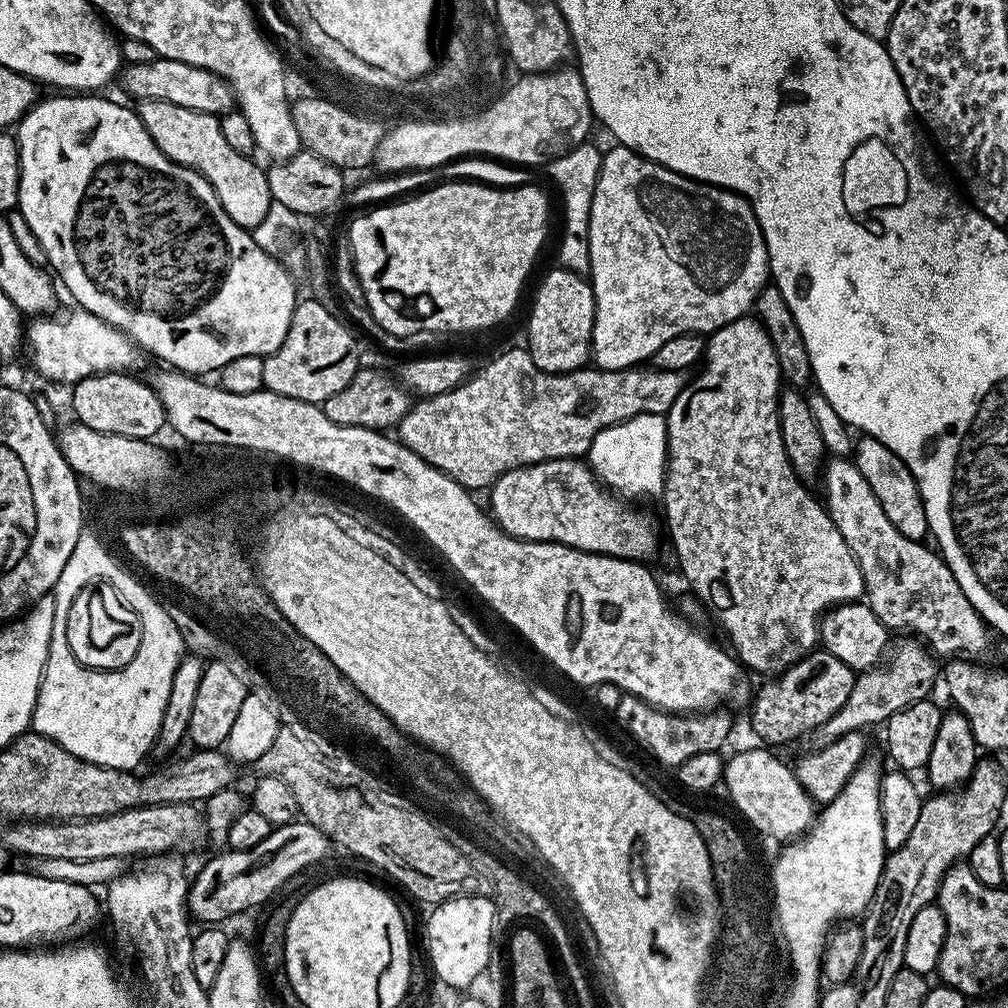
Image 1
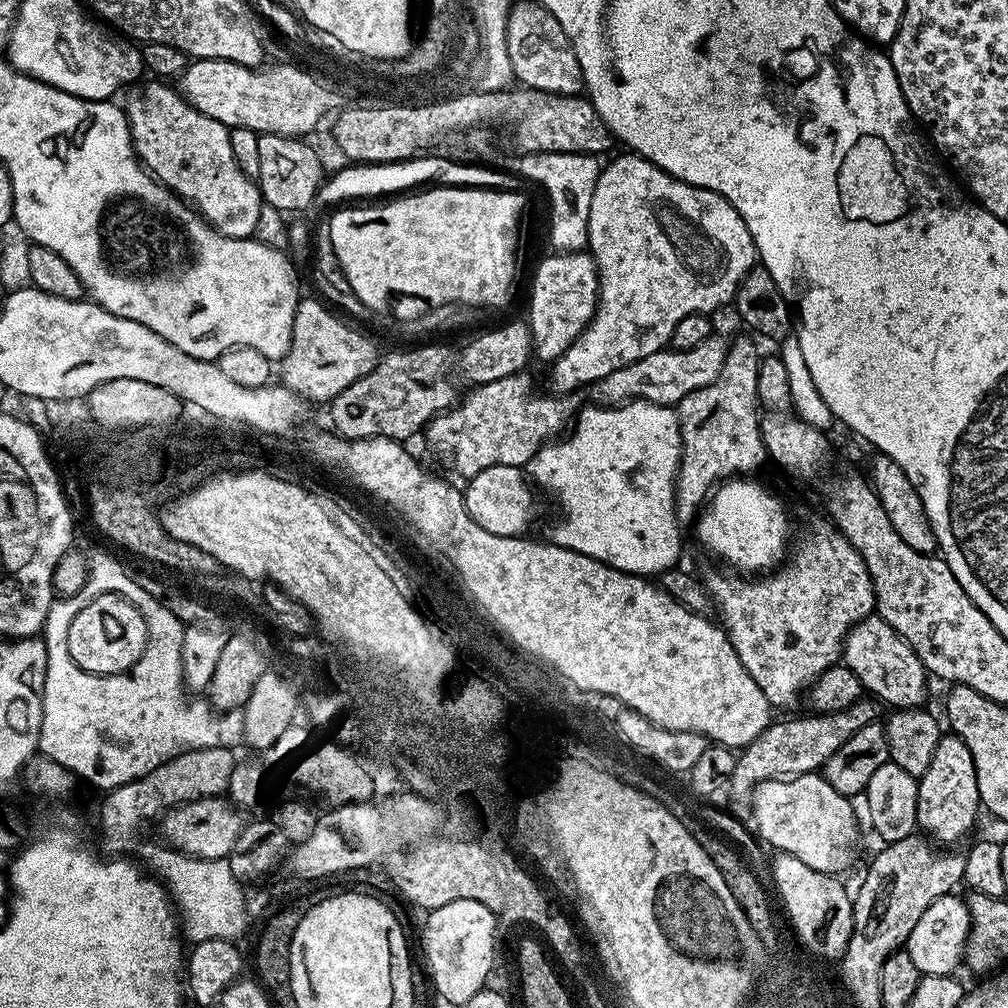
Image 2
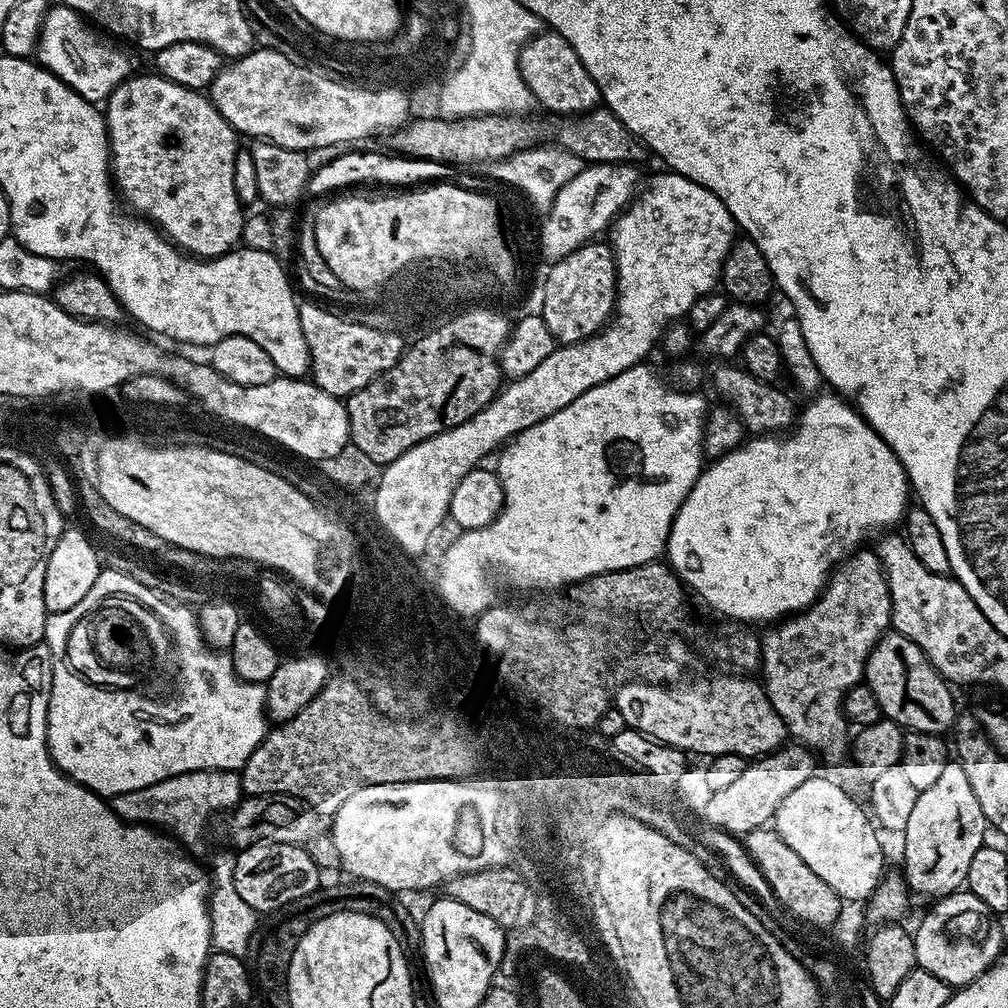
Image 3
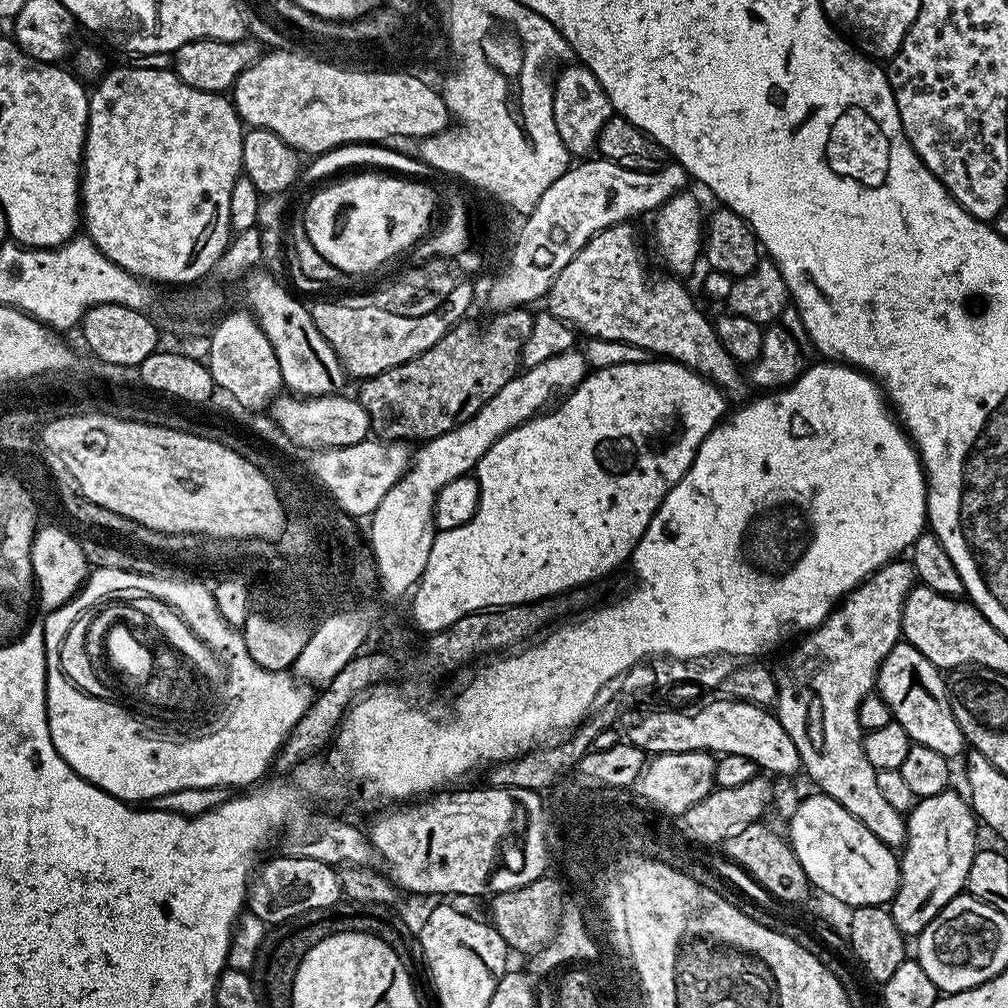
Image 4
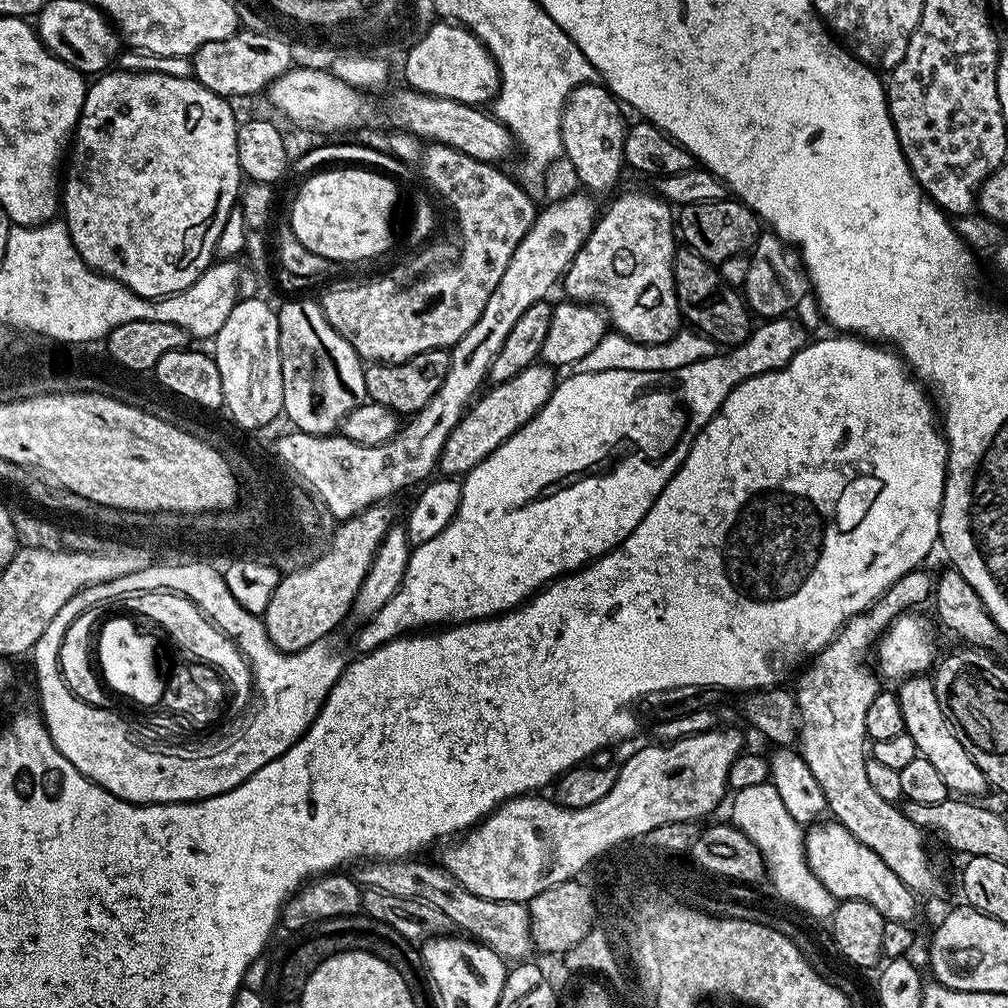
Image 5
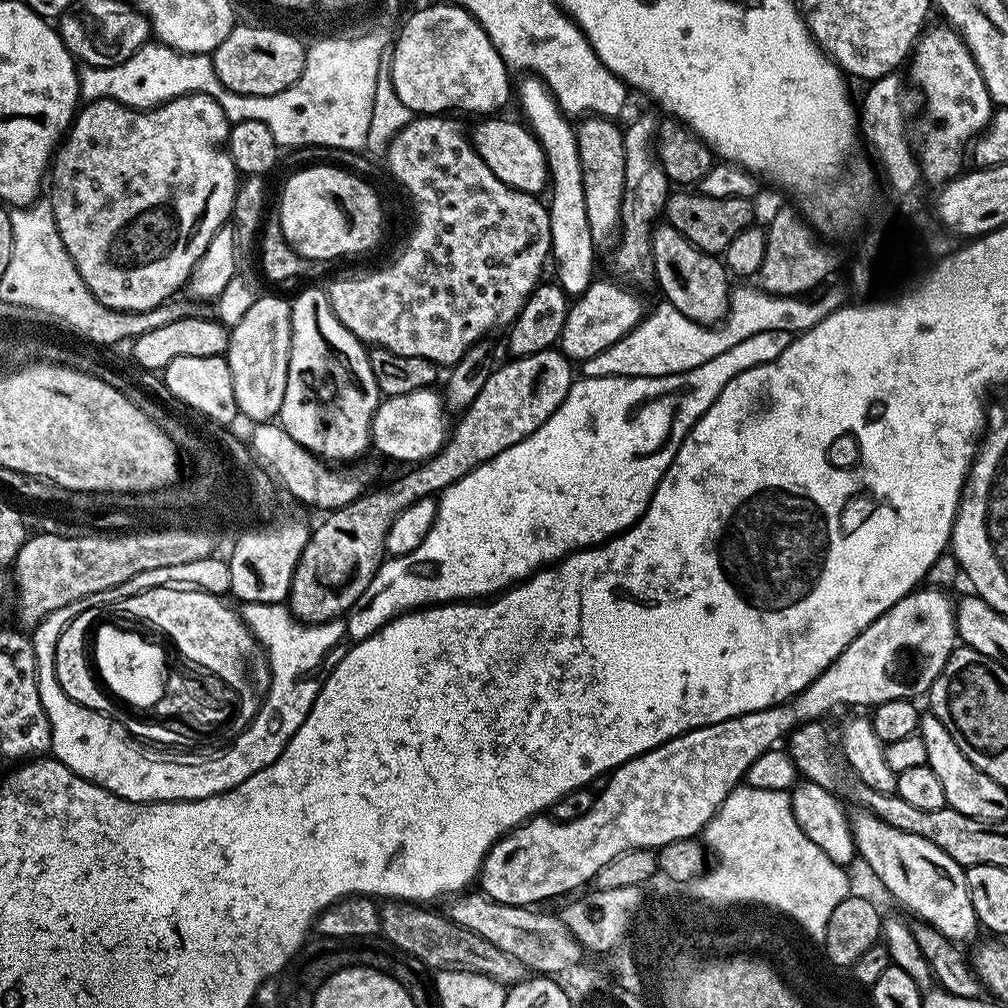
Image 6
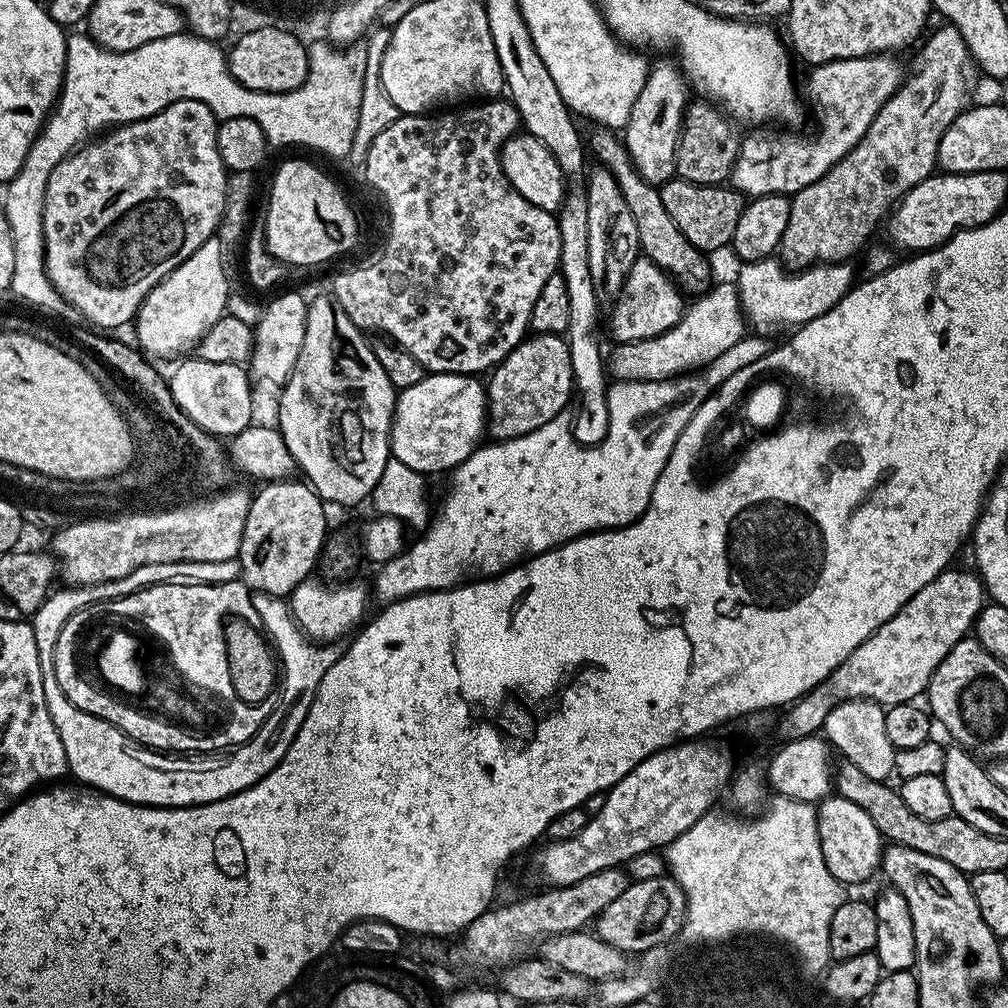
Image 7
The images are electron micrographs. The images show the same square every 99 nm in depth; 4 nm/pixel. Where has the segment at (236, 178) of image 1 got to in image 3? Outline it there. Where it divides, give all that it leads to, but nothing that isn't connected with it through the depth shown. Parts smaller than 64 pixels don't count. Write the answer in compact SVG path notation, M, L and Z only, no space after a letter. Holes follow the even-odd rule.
M133 74L106 101L102 115L108 126L110 171L123 203L149 219L177 248L197 257L224 256L241 243L245 209L234 190L234 158L238 133L203 91L178 86L159 74Z

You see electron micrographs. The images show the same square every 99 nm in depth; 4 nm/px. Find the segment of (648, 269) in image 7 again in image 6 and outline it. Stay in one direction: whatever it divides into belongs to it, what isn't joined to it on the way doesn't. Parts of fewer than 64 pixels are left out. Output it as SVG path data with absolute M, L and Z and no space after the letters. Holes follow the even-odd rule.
M593 279L591 286L568 305L566 326L562 326L558 347L573 362L594 358L624 335L630 334L646 315L646 309L631 292L631 287L623 288L620 284L611 284L608 280L600 279Z

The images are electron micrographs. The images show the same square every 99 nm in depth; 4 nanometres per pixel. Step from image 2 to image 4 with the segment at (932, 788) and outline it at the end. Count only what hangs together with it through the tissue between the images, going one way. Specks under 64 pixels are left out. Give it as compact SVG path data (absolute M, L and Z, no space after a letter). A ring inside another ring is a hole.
M945 790L917 799L906 816L906 839L902 845L900 885L890 905L894 926L906 938L920 935L955 896L967 889L970 862L978 850L978 817L963 795Z

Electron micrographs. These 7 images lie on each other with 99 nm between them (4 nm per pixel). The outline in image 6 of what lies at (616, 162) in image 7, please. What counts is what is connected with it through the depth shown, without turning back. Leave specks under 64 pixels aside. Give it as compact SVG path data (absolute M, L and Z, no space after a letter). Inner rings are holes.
M660 222L652 230L652 271L655 283L660 283L660 292L665 301L671 303L675 310L684 314L686 318L696 323L716 326L725 319L728 308L731 306L731 294L733 285L728 284L730 273L724 267L723 259L711 252L704 252L698 246L694 246L679 232L674 225L667 222Z

